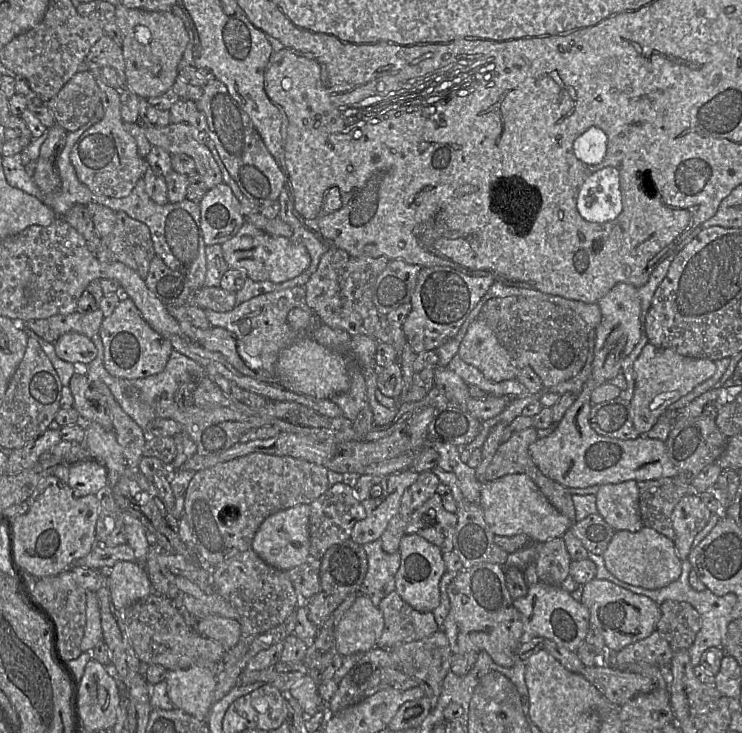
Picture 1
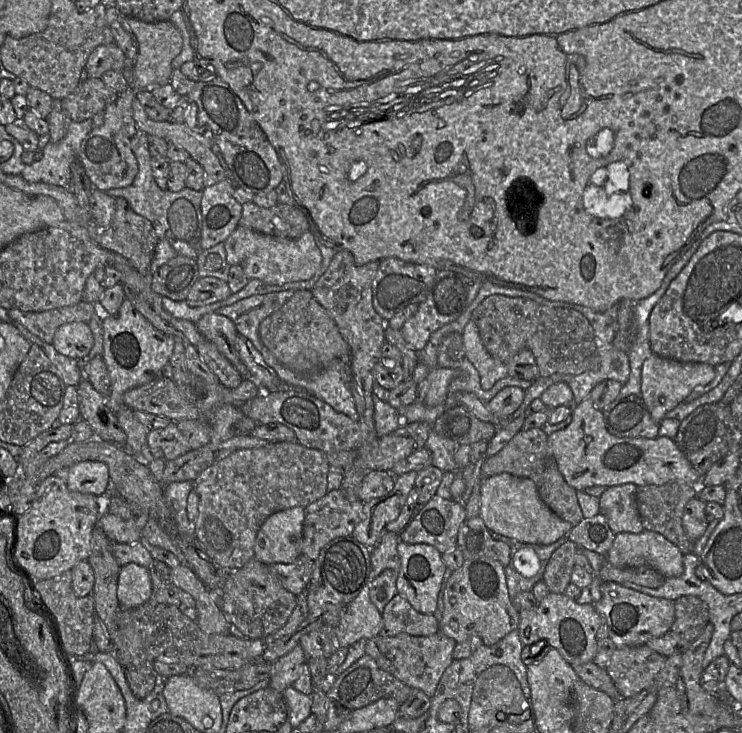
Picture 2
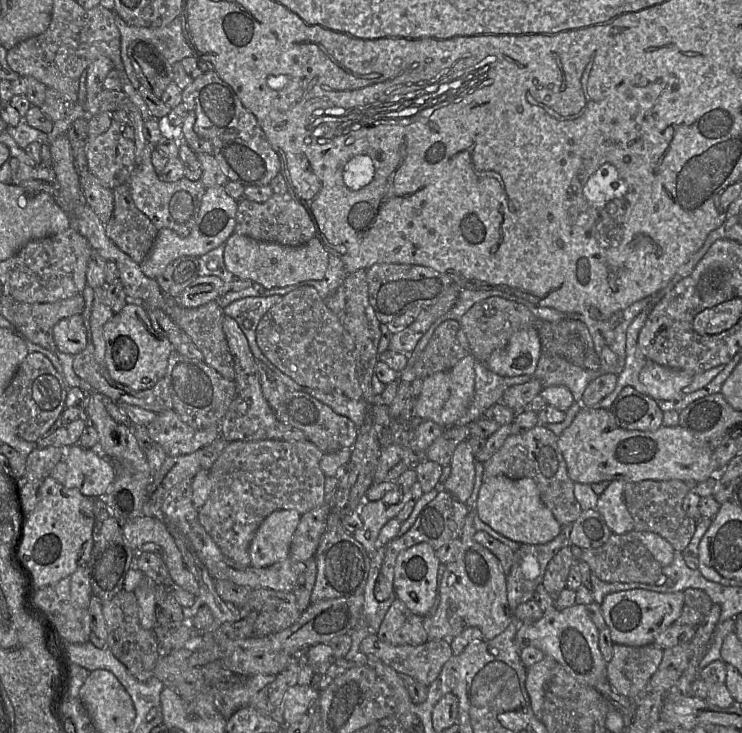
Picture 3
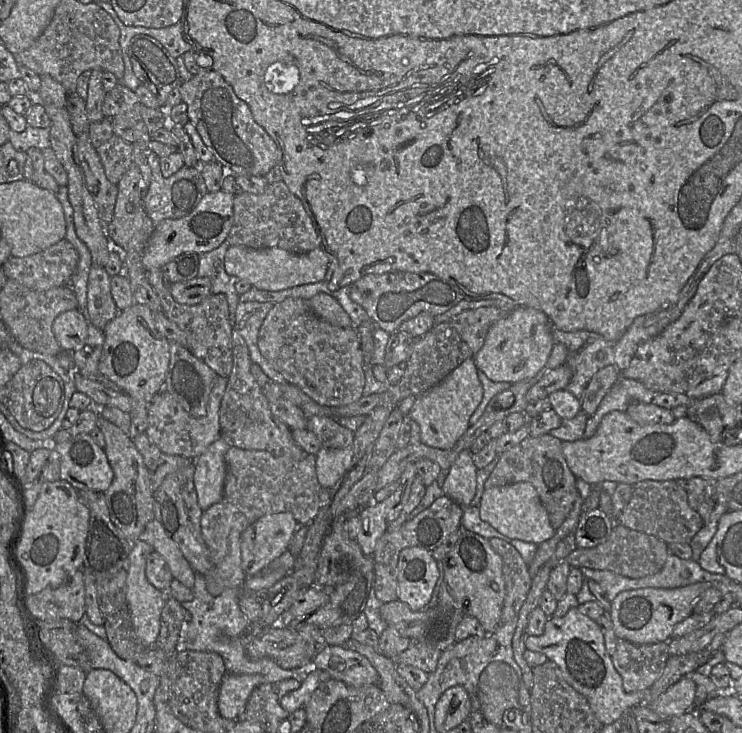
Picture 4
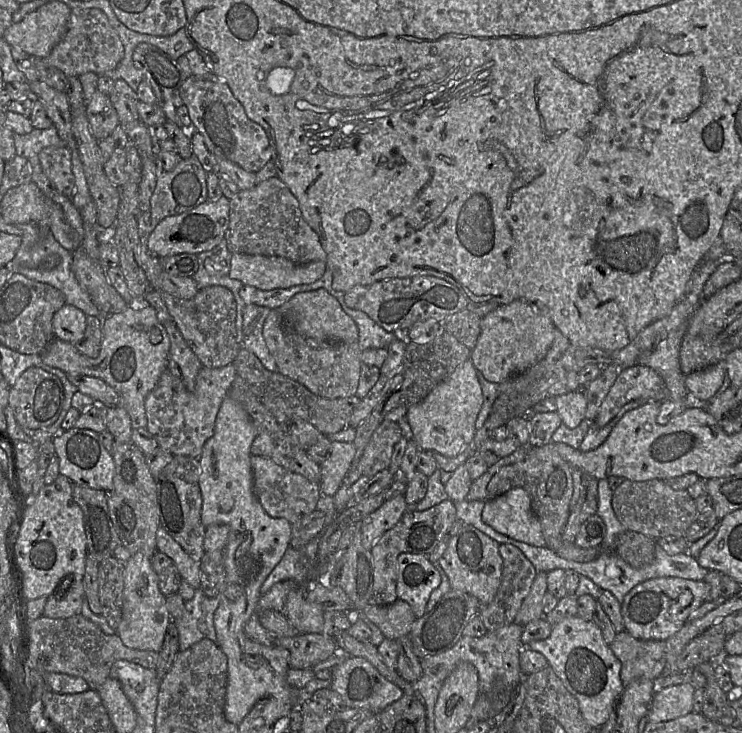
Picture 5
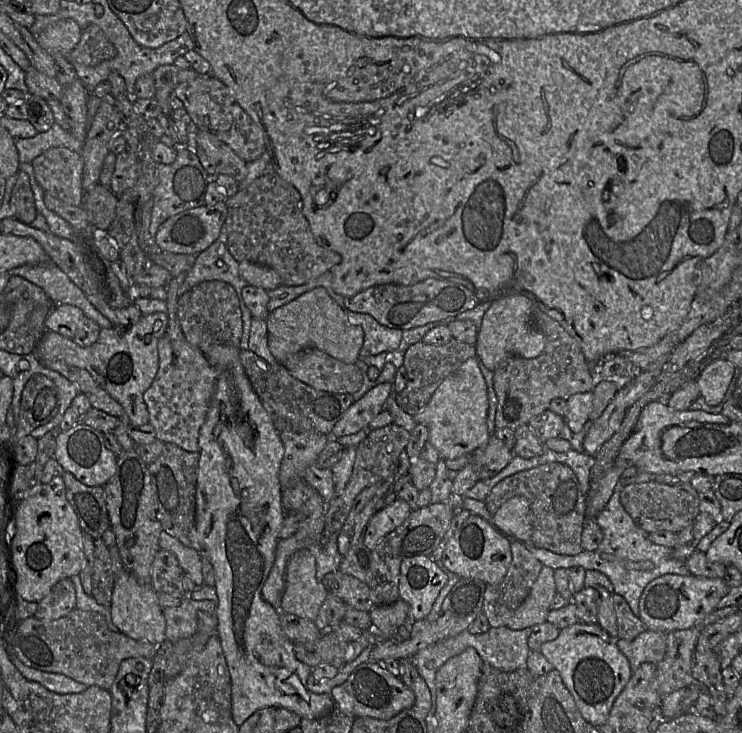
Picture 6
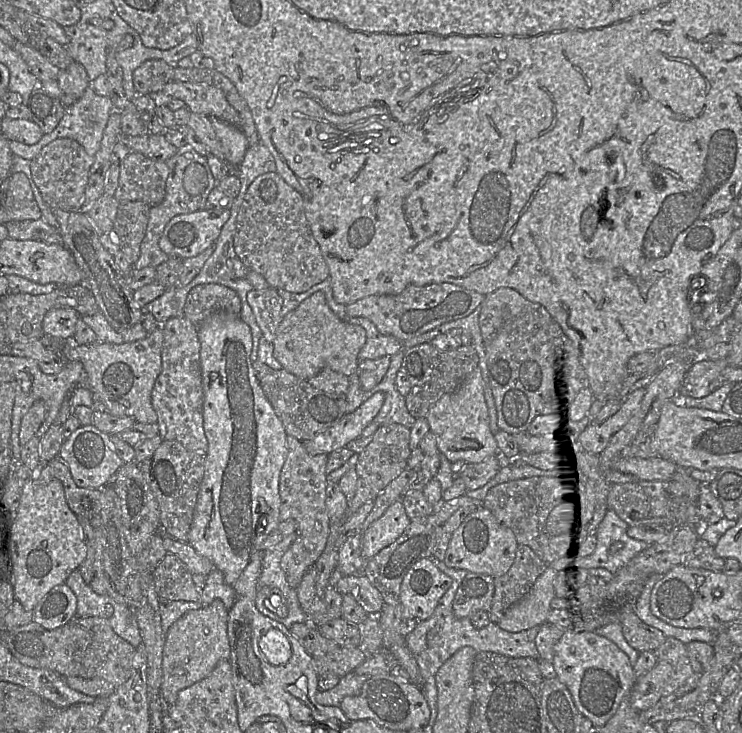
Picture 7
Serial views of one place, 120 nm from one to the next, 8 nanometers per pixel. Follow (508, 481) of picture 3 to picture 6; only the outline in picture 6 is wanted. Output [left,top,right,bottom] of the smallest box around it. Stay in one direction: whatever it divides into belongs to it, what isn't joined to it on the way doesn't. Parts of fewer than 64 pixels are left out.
[493,496,532,543]

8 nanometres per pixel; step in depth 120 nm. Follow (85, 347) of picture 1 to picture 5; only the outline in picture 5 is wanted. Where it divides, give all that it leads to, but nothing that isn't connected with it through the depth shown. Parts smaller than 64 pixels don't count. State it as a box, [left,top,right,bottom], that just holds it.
[53,304,87,343]

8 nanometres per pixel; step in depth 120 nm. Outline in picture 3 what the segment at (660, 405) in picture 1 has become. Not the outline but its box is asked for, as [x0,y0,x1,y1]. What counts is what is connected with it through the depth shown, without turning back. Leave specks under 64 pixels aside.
[639,361,695,400]

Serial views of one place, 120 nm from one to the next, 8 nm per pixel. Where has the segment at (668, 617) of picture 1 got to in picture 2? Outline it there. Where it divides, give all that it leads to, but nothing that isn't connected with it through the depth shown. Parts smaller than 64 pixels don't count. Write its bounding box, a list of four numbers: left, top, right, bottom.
[671,595,709,643]

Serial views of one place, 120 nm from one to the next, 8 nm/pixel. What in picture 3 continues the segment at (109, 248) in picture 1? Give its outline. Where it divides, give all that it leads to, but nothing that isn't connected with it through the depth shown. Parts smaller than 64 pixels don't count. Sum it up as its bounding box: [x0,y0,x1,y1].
[105,183,158,264]

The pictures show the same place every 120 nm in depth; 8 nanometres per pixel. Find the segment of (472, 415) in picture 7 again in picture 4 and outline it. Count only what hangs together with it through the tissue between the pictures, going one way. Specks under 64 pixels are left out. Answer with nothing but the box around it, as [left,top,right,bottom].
[409,357,483,450]

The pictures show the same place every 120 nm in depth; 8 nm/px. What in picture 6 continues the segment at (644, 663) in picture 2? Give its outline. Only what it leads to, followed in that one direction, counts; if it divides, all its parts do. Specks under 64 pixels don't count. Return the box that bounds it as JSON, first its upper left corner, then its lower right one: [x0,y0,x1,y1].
[616,630,667,673]

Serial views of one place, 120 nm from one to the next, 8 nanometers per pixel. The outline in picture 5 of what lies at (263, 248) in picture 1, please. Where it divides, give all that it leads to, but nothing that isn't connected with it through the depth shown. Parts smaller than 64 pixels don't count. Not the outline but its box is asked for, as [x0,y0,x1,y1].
[229,254,327,290]

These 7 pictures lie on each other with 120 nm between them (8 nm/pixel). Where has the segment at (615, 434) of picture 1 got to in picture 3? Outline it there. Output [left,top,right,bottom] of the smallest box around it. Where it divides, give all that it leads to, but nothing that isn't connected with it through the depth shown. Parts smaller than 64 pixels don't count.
[609,387,663,431]

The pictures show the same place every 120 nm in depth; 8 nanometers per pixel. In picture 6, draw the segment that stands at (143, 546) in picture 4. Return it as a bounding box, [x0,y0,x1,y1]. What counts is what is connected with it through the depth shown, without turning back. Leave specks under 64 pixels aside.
[110,570,166,645]

